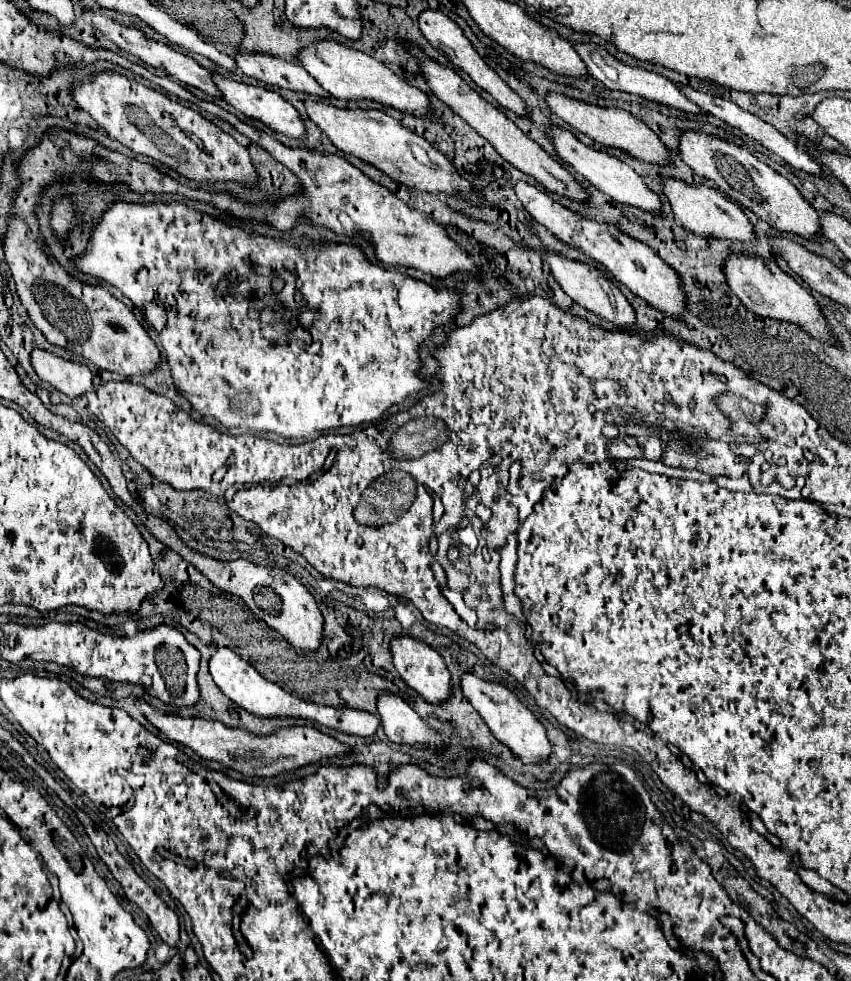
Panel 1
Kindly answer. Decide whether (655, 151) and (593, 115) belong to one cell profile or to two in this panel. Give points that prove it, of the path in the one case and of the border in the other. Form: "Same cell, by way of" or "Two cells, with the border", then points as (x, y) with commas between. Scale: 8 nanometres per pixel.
Same cell, by way of (609, 134)

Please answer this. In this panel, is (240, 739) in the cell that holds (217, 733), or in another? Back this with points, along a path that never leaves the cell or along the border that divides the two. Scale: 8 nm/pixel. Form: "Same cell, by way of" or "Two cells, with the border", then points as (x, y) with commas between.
Same cell, by way of (229, 736)

